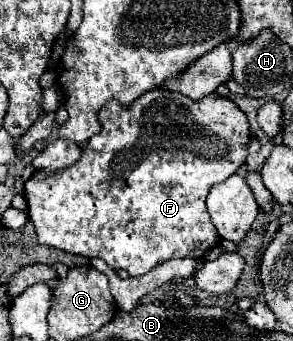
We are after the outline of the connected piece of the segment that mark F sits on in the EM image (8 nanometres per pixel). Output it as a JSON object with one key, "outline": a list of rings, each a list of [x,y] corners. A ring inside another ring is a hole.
{"outline":[[[162,87],[152,89],[150,93],[144,93],[140,99],[132,101],[130,105],[120,105],[118,101],[106,101],[104,107],[98,113],[98,121],[102,125],[102,131],[98,135],[94,135],[84,147],[82,147],[82,155],[80,159],[68,167],[66,171],[60,173],[46,173],[46,171],[36,171],[24,185],[24,197],[28,203],[28,217],[36,227],[36,235],[38,241],[42,245],[50,245],[74,255],[84,255],[84,257],[100,257],[104,259],[112,269],[126,269],[132,277],[144,275],[148,271],[152,271],[156,265],[174,259],[174,257],[194,257],[194,259],[202,259],[204,253],[208,249],[212,249],[214,245],[218,245],[218,233],[216,227],[210,221],[208,209],[206,209],[206,197],[210,193],[210,189],[222,181],[226,181],[232,173],[238,171],[238,167],[246,161],[248,155],[248,141],[250,141],[250,127],[248,127],[248,119],[246,115],[240,111],[240,107],[228,99],[222,97],[218,93],[210,93],[200,101],[192,101],[190,97],[184,97],[180,93],[174,91],[166,91]],[[188,149],[208,149],[208,159],[188,151]]]}

